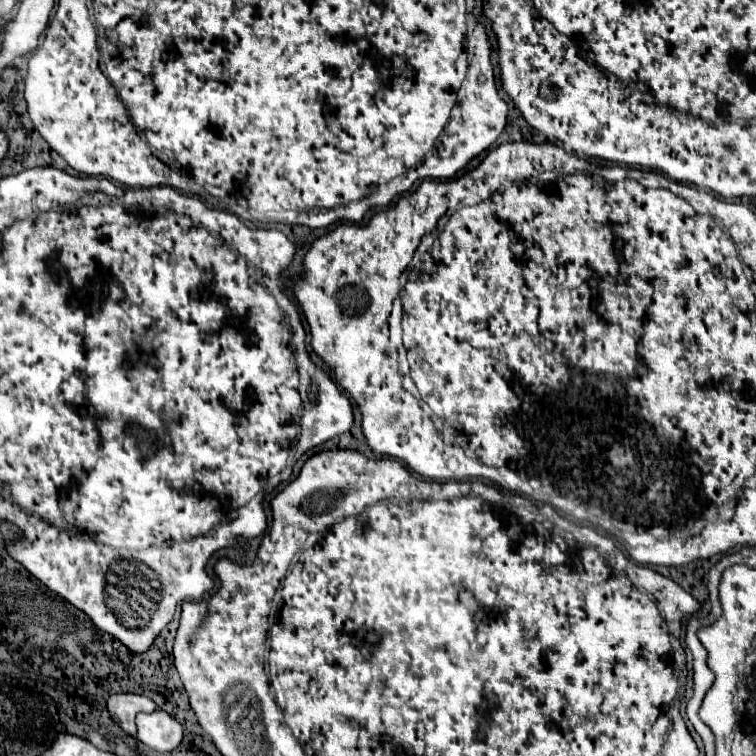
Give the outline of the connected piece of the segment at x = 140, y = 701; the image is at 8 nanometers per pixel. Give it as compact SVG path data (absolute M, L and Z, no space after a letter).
M113 694L107 698L107 710L109 710L113 722L117 722L121 730L125 730L129 736L135 736L135 732L137 732L135 716L139 712L153 712L153 710L157 710L157 706L147 696Z

